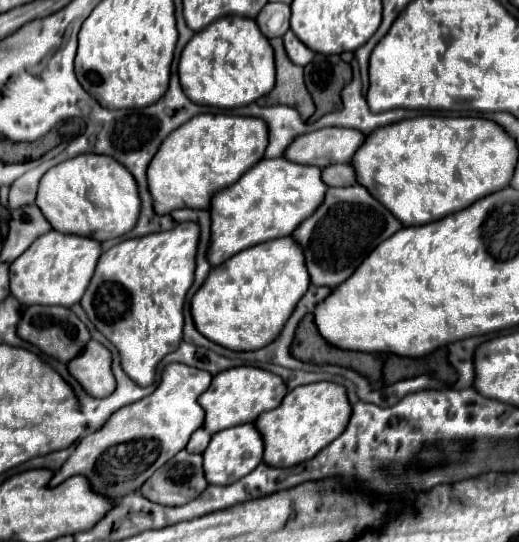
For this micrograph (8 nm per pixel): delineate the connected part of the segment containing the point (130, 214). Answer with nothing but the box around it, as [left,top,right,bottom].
[35,154,139,242]

